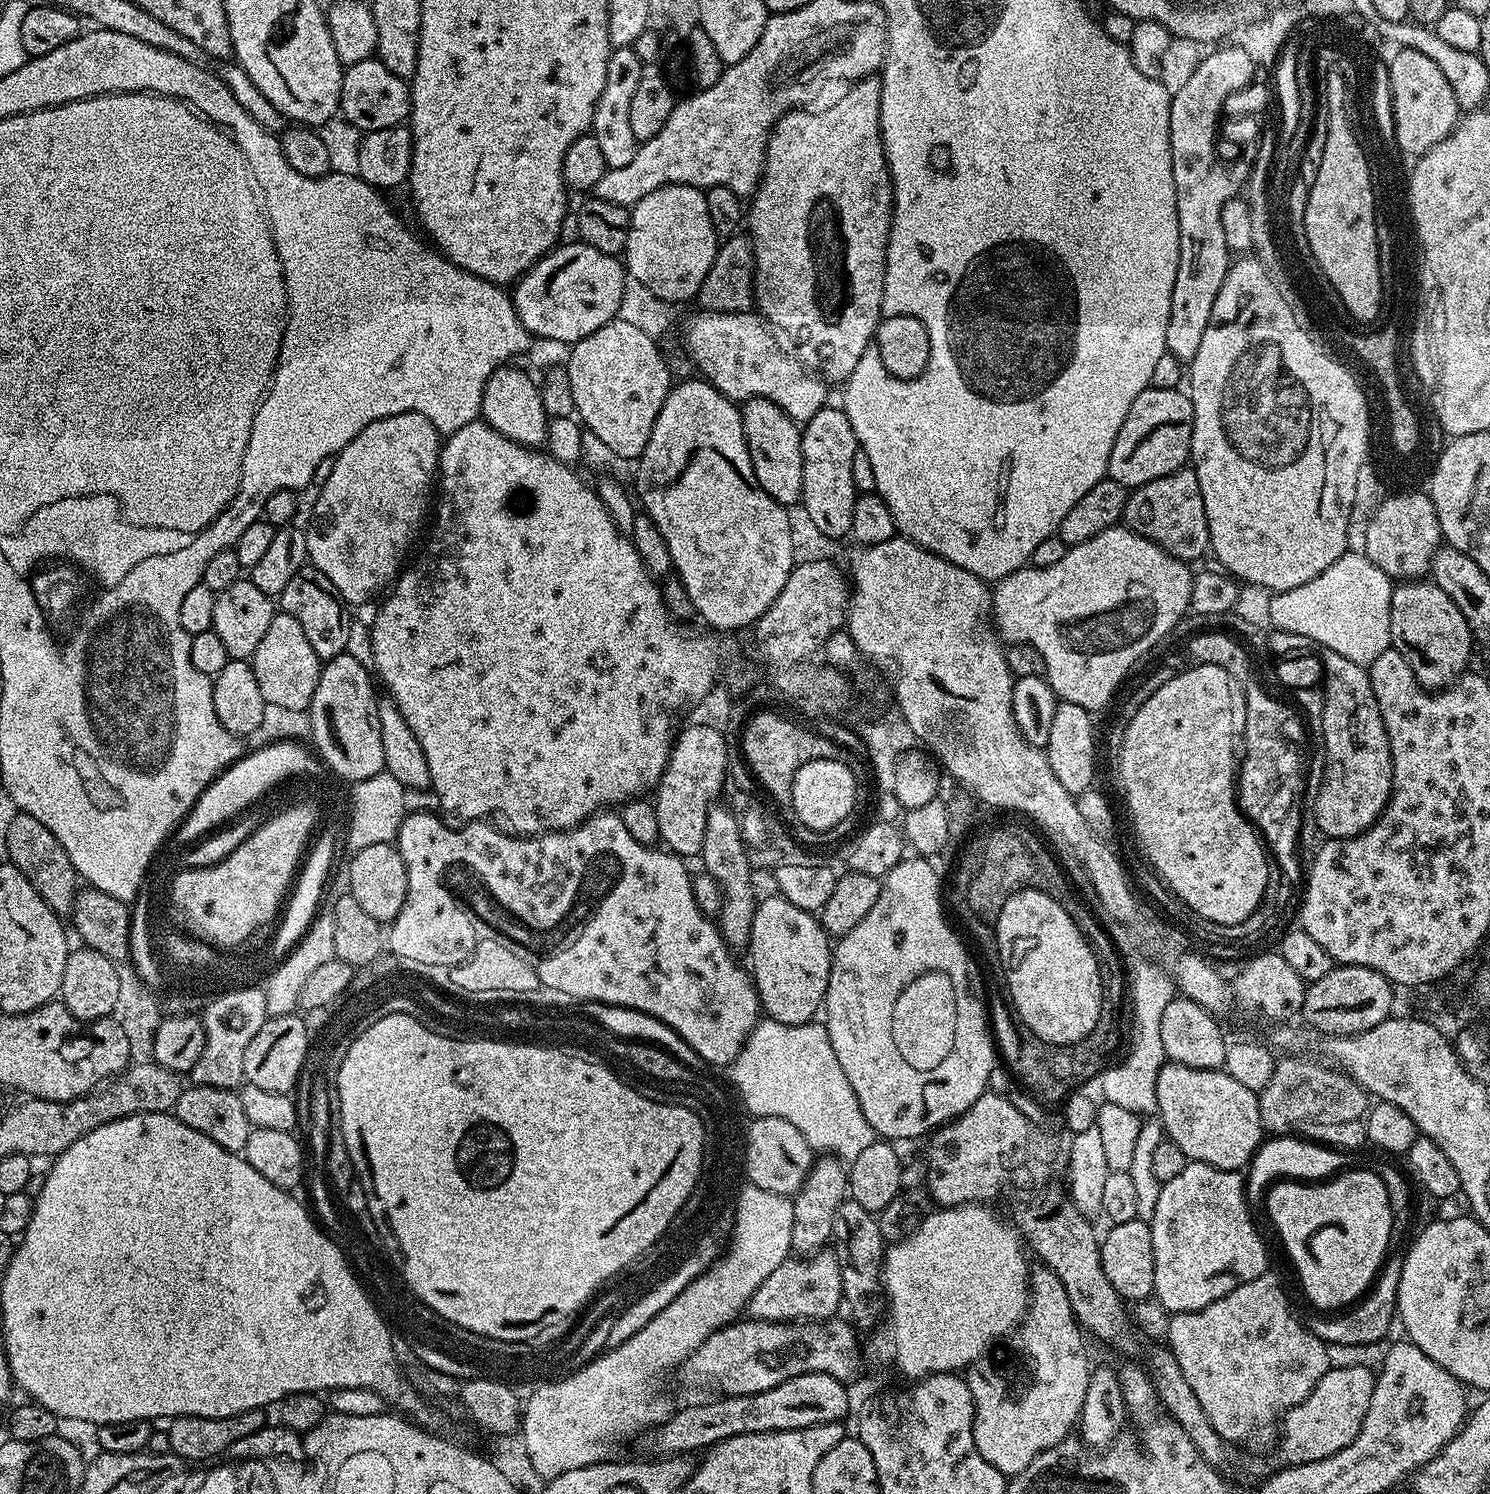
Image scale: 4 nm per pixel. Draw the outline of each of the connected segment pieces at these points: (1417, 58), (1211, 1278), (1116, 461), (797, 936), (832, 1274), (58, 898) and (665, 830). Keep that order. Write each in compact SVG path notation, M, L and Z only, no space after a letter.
M1403 47L1394 52L1392 61L1388 60L1386 65L1396 148L1411 158L1419 158L1455 130L1462 111L1450 82L1433 59L1418 50Z
M1188 1162L1180 1174L1161 1183L1158 1206L1150 1221L1154 1246L1154 1300L1165 1312L1193 1312L1218 1302L1240 1284L1269 1271L1264 1240L1252 1221L1250 1205L1245 1199L1245 1177L1239 1171L1227 1172L1209 1164Z
M1149 386L1134 398L1118 438L1114 438L1114 450L1110 450L1107 479L1123 484L1131 490L1154 478L1162 478L1177 472L1189 463L1192 451L1192 427L1194 406L1191 395L1180 388L1154 388Z
M771 894L756 905L754 922L750 930L750 942L746 949L747 963L750 965L752 981L756 984L756 993L760 996L761 1009L767 1019L777 1020L783 1024L807 1024L812 1016L821 1011L824 995L828 989L828 979L832 969L832 950L830 937L824 925L813 913L794 906L785 896Z
M821 1250L811 1253L807 1258L789 1258L784 1260L758 1286L758 1290L748 1300L746 1309L749 1317L758 1320L783 1320L785 1322L815 1322L837 1315L840 1303L846 1297L842 1286L840 1263L835 1251Z
M21 812L15 815L4 838L9 861L26 874L30 884L38 890L39 896L56 911L57 915L67 915L74 905L78 892L78 877L69 855L63 850L58 838L55 838L38 818Z
M692 724L689 728L681 727L672 745L672 756L660 783L654 789L654 811L658 818L658 834L663 847L675 852L681 858L699 857L702 850L702 838L706 838L706 814L714 807L716 795L726 788L727 754L730 743L712 724Z

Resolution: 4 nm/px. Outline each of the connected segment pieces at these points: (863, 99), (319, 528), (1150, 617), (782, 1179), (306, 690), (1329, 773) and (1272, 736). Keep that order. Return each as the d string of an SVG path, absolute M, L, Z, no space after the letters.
M879 75L866 76L862 80L855 81L851 87L852 89L833 108L828 108L825 112L793 110L774 125L768 136L768 149L764 155L764 172L760 175L760 185L756 187L750 197L752 205L749 203L746 208L746 232L752 241L752 256L756 259L755 307L758 309L759 315L773 329L781 328L790 339L796 340L797 346L800 347L799 359L828 382L833 382L832 380L848 381L850 374L854 374L854 366L858 366L858 358L862 358L866 346L873 343L876 327L881 322L884 259L892 225L892 175L888 173L888 159L884 153L884 143L880 133L882 86Z
M407 412L370 422L370 426L366 426L366 430L362 430L362 434L351 440L332 460L330 478L319 485L317 492L320 493L312 508L312 525L306 528L306 550L311 567L334 582L348 605L356 606L370 599L375 592L383 593L399 577L405 563L404 555L424 515L430 512L428 495L434 492L441 447L441 433L437 432L430 418L426 418L426 414Z
M1117 526L1102 530L1094 538L1090 538L1081 544L1073 544L1069 547L1068 552L1055 566L1046 566L1045 568L1033 568L1025 566L1019 568L1016 572L1011 572L1005 580L995 581L991 589L992 610L990 613L991 623L998 633L999 639L1005 645L1009 644L1029 644L1042 654L1044 659L1044 671L1046 679L1051 686L1052 691L1063 703L1077 704L1082 706L1088 712L1099 713L1099 708L1104 708L1112 700L1112 695L1116 692L1116 687L1124 680L1124 675L1131 670L1136 664L1139 656L1144 656L1163 636L1166 638L1172 636L1172 628L1180 619L1182 619L1190 608L1190 590L1192 589L1193 569L1187 563L1181 562L1176 557L1171 556L1165 548L1158 547L1154 542L1150 542L1144 536L1131 532L1126 526Z
M761 1119L759 1124L752 1128L748 1147L749 1172L752 1174L750 1182L762 1190L770 1190L770 1194L778 1194L789 1198L796 1193L808 1177L808 1171L814 1163L814 1149L808 1145L802 1136L802 1130L785 1119Z
M277 611L262 642L258 642L258 650L254 650L250 663L265 704L273 705L281 713L303 713L307 709L314 698L314 686L318 686L322 661L318 654L314 654L314 646L310 646L298 618Z
M1344 658L1344 692L1330 692L1330 704L1321 703L1318 710L1320 736L1324 739L1324 785L1316 792L1312 816L1321 837L1345 840L1366 831L1380 817L1392 793L1390 742L1378 710L1378 698L1374 698L1374 686L1370 686L1367 667Z
M1264 696L1260 701L1251 705L1250 711L1246 714L1246 730L1242 741L1242 759L1238 764L1238 803L1240 811L1248 817L1249 821L1258 829L1259 835L1262 837L1263 843L1266 845L1267 851L1270 853L1271 859L1276 861L1278 866L1283 867L1283 873L1290 882L1296 882L1301 879L1302 864L1300 868L1300 860L1296 857L1296 847L1300 844L1300 828L1296 825L1296 799L1300 796L1300 783L1304 780L1304 756L1300 753L1300 744L1296 739L1300 736L1300 724L1296 721L1296 716L1284 704L1272 704L1272 700L1268 696Z

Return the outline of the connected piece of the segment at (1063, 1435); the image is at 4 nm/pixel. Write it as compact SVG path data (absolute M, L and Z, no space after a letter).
M1046 1266L1033 1271L1030 1276L1030 1295L1026 1319L1019 1325L1020 1356L996 1356L985 1354L967 1369L972 1404L976 1407L976 1420L972 1423L974 1446L990 1466L994 1466L1005 1478L1017 1476L1038 1454L1053 1448L1058 1442L1069 1439L1068 1432L1077 1427L1086 1386L1093 1369L1088 1366L1088 1352L1084 1349L1085 1333L1076 1322L1076 1315L1066 1298L1062 1282Z

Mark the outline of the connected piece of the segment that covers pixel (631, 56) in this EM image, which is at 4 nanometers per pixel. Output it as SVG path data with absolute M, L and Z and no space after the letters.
M633 47L613 48L608 55L606 86L602 86L602 98L598 98L598 106L594 106L590 134L598 138L602 158L606 158L609 168L634 162L638 141L634 138L634 130L630 126L630 102L634 98L634 90L638 90L638 81L642 78L644 66L645 63L639 60Z

